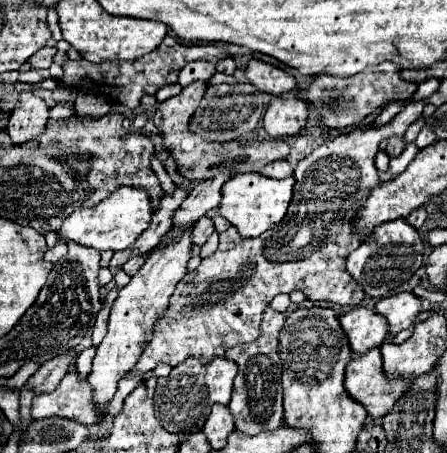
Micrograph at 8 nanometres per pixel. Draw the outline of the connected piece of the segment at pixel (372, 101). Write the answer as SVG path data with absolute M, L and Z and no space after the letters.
M382 63L376 67L370 67L354 77L330 77L330 75L318 75L306 91L302 89L298 95L310 103L316 105L318 113L322 115L324 125L328 127L350 127L360 123L366 115L372 115L380 105L390 101L408 101L412 93L416 91L416 83L408 83L400 77L400 67L392 63Z

